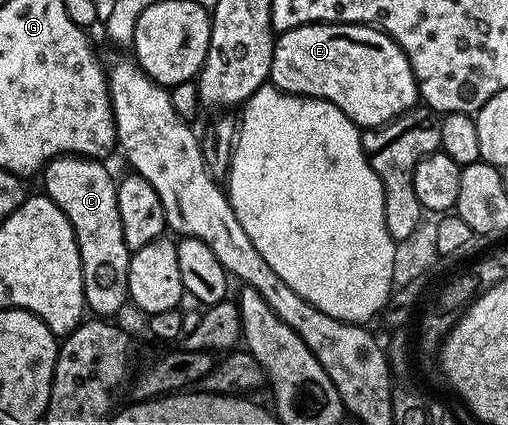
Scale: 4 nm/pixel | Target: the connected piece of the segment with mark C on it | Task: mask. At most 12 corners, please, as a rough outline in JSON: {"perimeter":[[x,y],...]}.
{"perimeter":[[103,162],[45,163],[78,245],[84,305],[116,317],[132,252]]}

